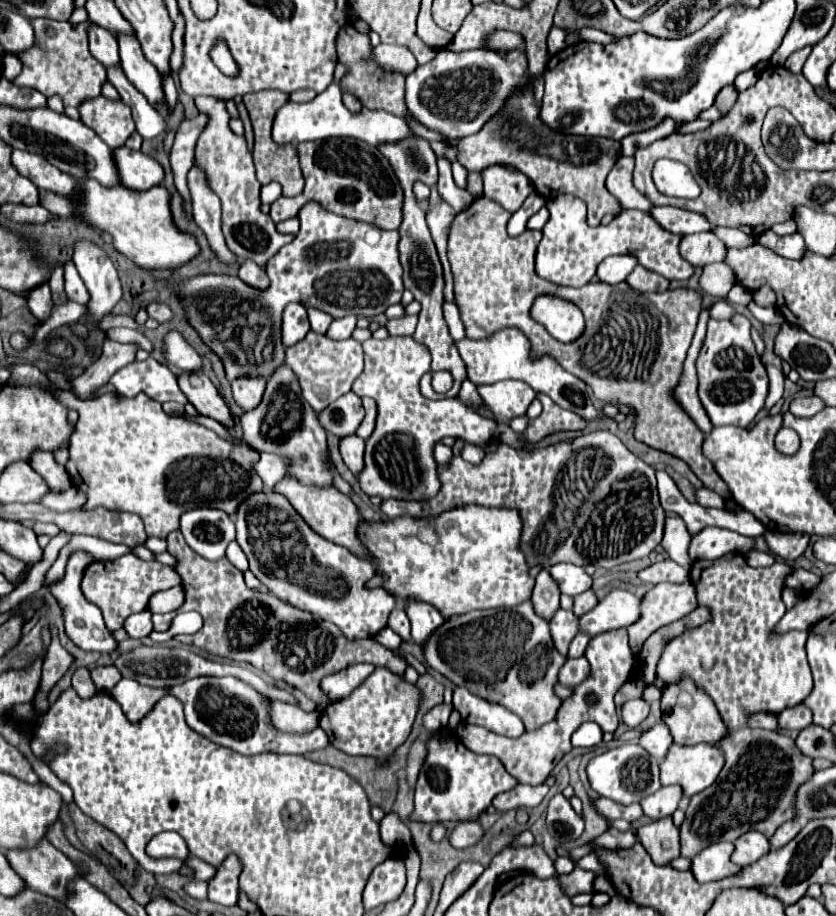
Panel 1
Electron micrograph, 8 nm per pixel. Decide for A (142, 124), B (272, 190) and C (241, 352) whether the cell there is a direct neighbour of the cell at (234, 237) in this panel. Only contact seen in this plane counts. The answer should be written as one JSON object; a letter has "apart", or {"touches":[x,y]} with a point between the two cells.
{"A":"apart","B":{"touches":[259,194]},"C":{"touches":[279,250]}}

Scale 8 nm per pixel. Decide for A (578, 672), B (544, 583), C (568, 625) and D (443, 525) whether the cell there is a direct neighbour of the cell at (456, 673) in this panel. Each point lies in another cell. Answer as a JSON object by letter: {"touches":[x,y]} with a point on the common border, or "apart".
{"A":{"touches":[559,669]},"B":{"touches":[535,612]},"C":{"touches":[553,642]},"D":{"touches":[487,608]}}

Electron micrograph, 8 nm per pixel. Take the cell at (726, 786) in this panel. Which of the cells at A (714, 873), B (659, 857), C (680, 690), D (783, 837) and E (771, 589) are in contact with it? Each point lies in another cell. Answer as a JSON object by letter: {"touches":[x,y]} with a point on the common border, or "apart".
{"A":{"touches":[711,844]},"B":{"touches":[679,841]},"C":{"touches":[724,737]},"D":{"touches":[781,825]},"E":{"touches":[738,728]}}

